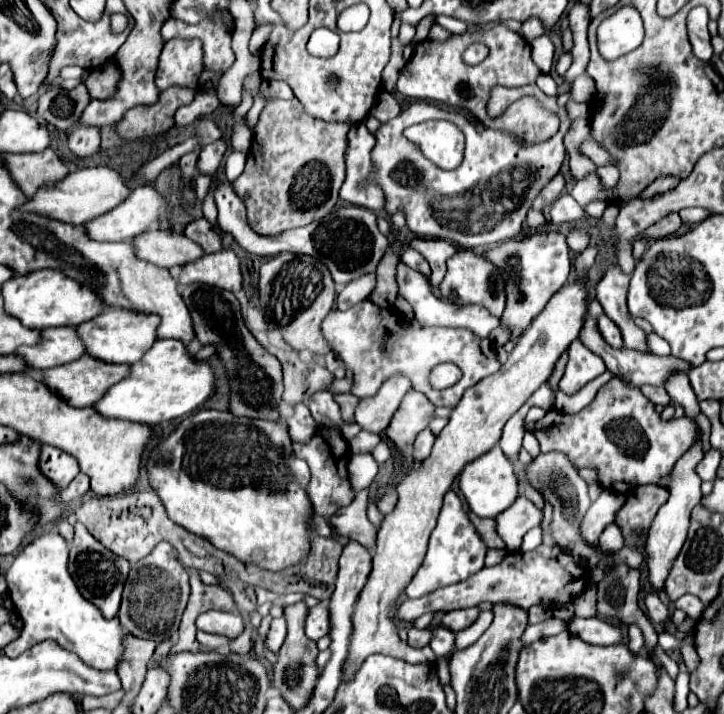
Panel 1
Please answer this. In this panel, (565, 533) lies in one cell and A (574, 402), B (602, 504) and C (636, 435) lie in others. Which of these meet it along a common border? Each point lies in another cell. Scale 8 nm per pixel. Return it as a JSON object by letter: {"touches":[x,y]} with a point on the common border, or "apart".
{"A":"apart","B":{"touches":[580,535]},"C":{"touches":[565,454]}}

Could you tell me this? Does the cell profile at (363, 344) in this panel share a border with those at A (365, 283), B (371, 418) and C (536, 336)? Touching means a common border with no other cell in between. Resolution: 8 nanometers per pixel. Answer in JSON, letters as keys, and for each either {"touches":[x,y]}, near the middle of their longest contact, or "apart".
{"A":{"touches":[351,307]},"B":{"touches":[389,379]},"C":{"touches":[474,384]}}

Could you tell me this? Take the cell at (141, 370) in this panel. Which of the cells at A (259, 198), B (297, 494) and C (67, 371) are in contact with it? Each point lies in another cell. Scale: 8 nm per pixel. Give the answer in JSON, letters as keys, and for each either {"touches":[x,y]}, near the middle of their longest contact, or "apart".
{"A":"apart","B":{"touches":[191,413]},"C":{"touches":[111,385]}}

